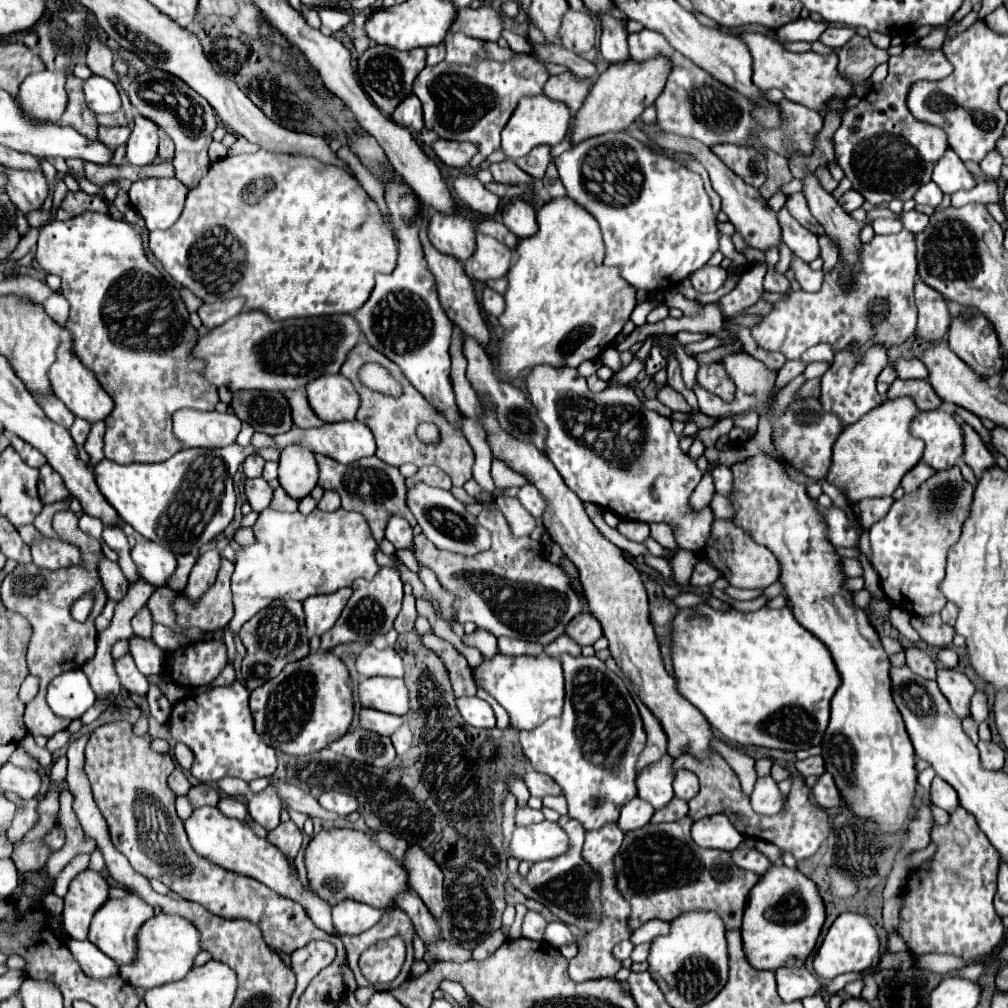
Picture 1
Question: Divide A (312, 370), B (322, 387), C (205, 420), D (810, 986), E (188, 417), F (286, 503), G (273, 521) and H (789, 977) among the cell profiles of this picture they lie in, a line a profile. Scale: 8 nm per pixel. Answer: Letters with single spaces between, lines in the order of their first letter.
A
B
C E
D H
F
G

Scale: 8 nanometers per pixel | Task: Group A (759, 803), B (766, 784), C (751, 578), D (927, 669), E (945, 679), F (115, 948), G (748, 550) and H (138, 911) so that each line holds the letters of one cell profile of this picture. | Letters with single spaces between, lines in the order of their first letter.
A B
C G
D
E
F H

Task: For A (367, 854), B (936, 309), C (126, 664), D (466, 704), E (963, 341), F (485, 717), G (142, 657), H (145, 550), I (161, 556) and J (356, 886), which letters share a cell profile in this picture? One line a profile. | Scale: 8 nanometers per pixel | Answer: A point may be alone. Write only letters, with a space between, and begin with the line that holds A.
A J
B
C
D F
E
G
H I

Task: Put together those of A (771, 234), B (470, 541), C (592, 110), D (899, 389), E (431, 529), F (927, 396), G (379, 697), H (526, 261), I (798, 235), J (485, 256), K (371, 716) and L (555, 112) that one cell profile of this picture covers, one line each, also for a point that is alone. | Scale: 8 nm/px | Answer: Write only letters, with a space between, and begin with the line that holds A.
A
B E
C
D F
G
H
I
J
K
L

